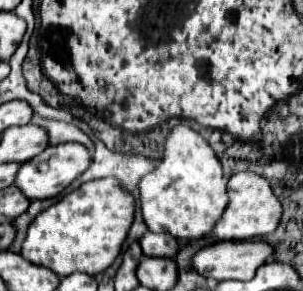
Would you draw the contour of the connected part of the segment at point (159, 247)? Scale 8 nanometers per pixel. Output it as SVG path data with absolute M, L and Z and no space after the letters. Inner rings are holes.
M145 232L139 238L139 244L143 248L145 256L175 256L179 252L179 244L177 238L169 236L167 232Z

